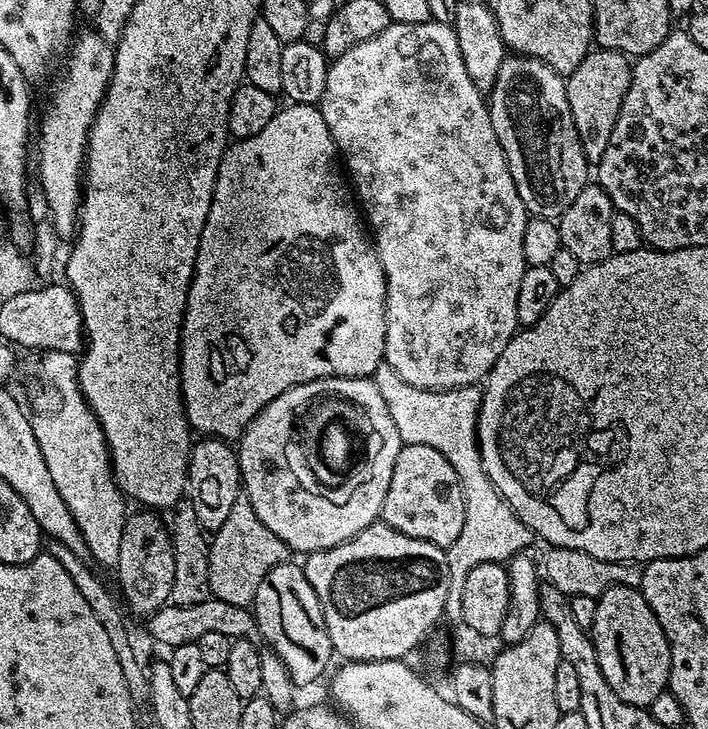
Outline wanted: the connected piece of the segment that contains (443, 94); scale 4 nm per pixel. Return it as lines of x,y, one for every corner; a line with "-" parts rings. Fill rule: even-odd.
429,22
426,24
398,24
391,23
386,30
382,30
382,34
374,34
374,38
366,38
366,42
358,42
358,46
350,46
350,50
346,50
346,54
335,57
328,65
328,73
326,74
326,90
322,94
318,105
322,118
326,118
326,126
330,130
330,134
336,143
337,153
342,157
343,163
346,165
347,175
350,177
351,187
354,189
354,195
358,201
359,207
362,209
363,215
366,217
367,227
370,229
371,235
374,237
376,252
380,256
382,262
382,270
386,274
386,346
384,347
384,363
389,364
398,374
398,378
402,378
402,382
410,382
410,386
415,388
431,388
439,390
442,388
467,388
476,386
481,383
491,372
494,362
498,362
498,354
502,354
502,350
506,350
506,346
512,341
512,337
518,331
516,319
518,318
518,286
522,282
522,274
526,267
524,255
522,254
522,234
526,230
530,219
526,206
522,202
522,198
518,198
518,186
514,186
514,178
510,174
510,166
506,162
506,154
502,150
502,146
498,142
498,138
494,134
494,126
492,119
488,113
488,105
486,103
485,93
478,90
472,82
470,76
466,74
466,66
462,63
462,50
458,50
458,38
456,32
452,28
451,23
436,24
437,22
-
430,304
430,312
436,312
438,318
446,316
452,318
456,312
456,326
448,326
450,322
446,320
446,328
456,330
456,338
452,336
444,336
444,338
436,338
436,322
426,322
426,312

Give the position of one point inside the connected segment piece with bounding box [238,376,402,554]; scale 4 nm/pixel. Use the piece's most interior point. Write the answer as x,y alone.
276,442

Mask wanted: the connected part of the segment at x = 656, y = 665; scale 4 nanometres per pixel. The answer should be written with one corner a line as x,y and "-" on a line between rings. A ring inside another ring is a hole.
615,584
612,588
607,588
596,601
596,617
592,623
590,629
590,635
592,638
592,644
596,647
596,653
598,654
598,664
602,666
602,672
608,682
610,682
610,688
618,694
618,698
622,698
627,704
635,704
637,706
650,706
655,702
655,699
668,688
668,676
672,673
672,648
668,645
668,638
664,633
662,626
654,610
650,608
643,592
639,587
631,584

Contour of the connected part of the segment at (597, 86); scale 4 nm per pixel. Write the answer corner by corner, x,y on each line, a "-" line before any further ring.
597,47
586,58
582,58
582,62
566,78
570,114
580,146
589,162
600,161
606,150
606,142
610,142
614,122
632,85
632,70
633,65
624,53

